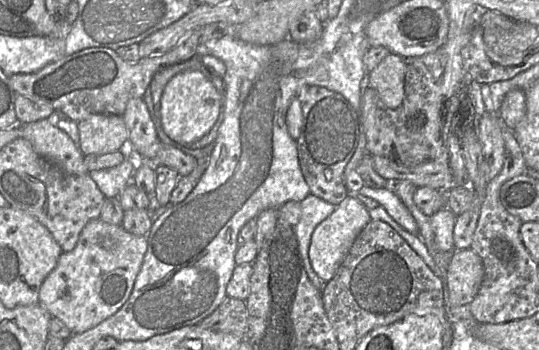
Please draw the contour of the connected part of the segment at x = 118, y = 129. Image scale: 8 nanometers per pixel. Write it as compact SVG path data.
M92 114L78 122L80 150L84 155L119 151L128 139L122 115Z

